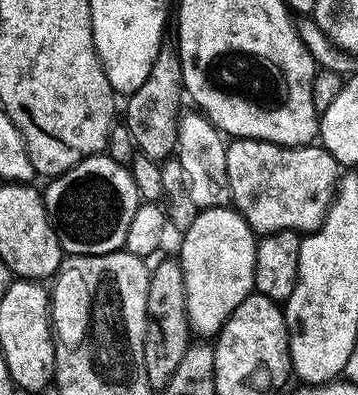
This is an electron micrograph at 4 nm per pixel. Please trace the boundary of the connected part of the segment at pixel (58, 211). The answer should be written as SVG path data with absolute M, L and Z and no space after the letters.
M99 154L84 158L44 188L48 218L66 256L99 256L125 249L129 226L140 212L140 197L135 173L112 157Z

